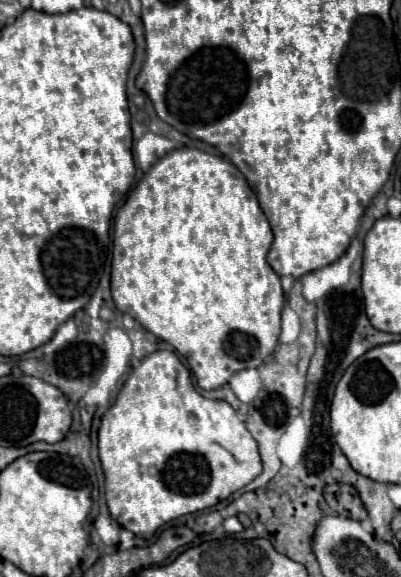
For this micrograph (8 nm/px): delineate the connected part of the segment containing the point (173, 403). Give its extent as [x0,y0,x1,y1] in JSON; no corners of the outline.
[98,351,262,539]

